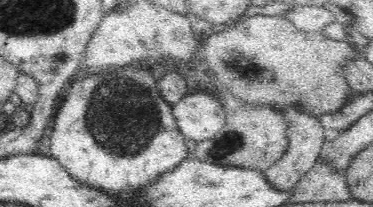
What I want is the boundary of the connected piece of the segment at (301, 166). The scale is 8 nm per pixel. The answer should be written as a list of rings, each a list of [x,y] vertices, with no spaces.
[[[289,106],[281,111],[281,115],[288,122],[288,138],[290,145],[280,161],[277,161],[272,167],[269,167],[264,173],[267,182],[271,182],[270,184],[275,189],[289,191],[289,189],[292,189],[292,187],[295,187],[297,183],[299,183],[305,173],[309,173],[316,165],[320,151],[323,149],[323,145],[325,145],[326,141],[324,128],[321,126],[319,119],[314,116],[297,111],[297,109]]]

